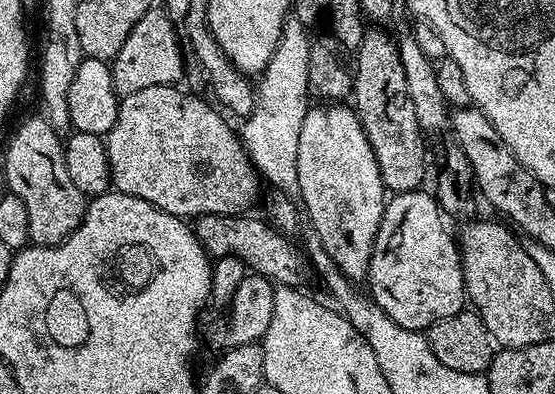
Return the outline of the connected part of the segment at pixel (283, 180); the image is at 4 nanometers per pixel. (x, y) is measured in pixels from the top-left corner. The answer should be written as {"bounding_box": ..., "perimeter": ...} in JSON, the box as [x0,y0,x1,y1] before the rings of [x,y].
{"bounding_box":[241,17,313,197],"perimeter":[[[291,17],[284,22],[277,49],[273,49],[269,65],[258,76],[252,111],[241,123],[243,147],[262,182],[272,183],[274,190],[292,197],[301,193],[297,181],[297,144],[301,141],[301,121],[309,106],[309,49],[313,42],[312,36],[307,35],[308,28],[300,19]]]}

